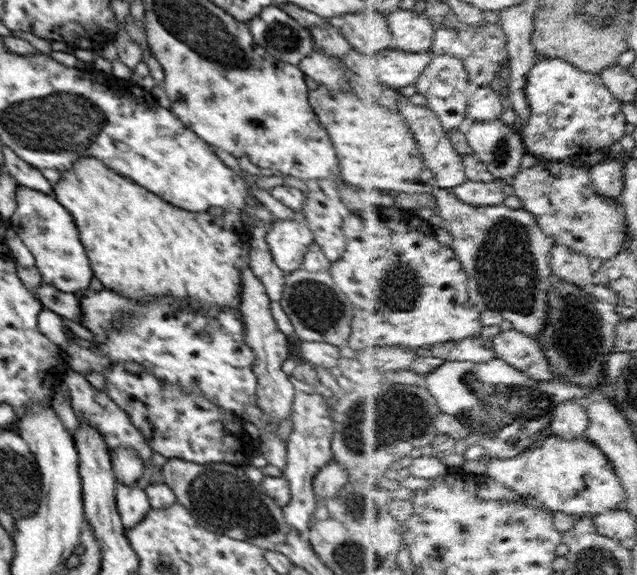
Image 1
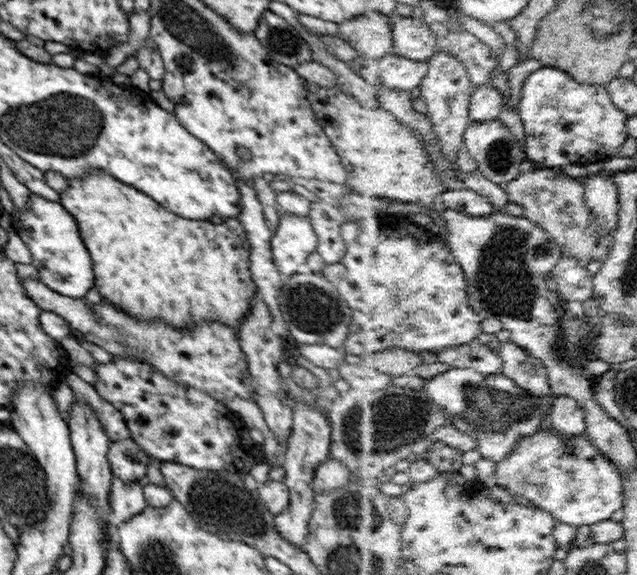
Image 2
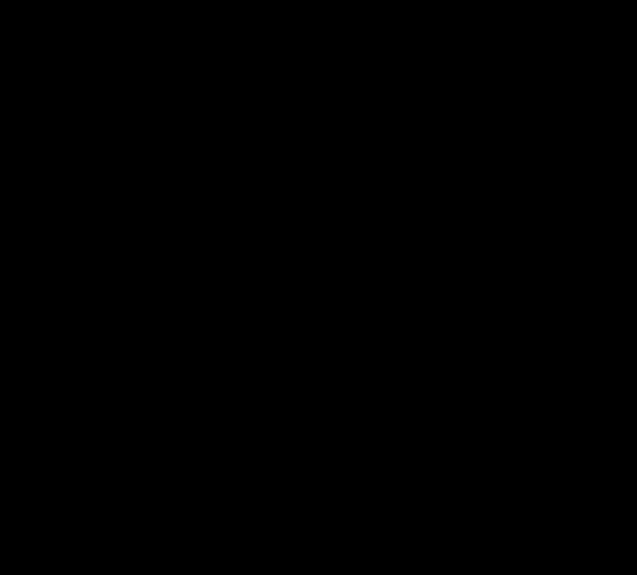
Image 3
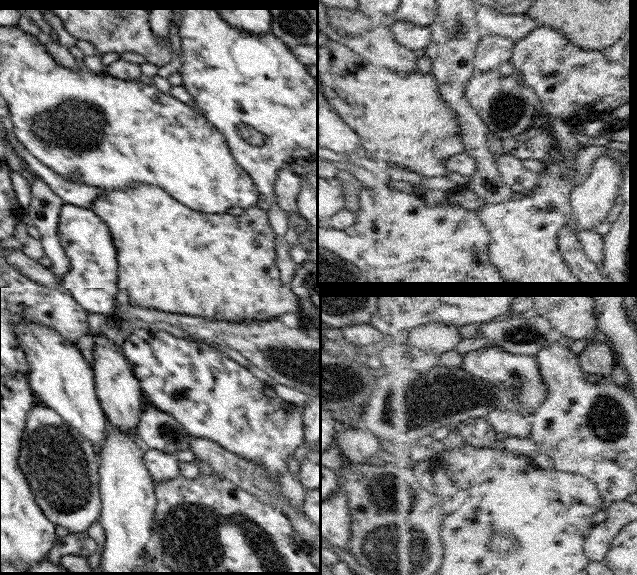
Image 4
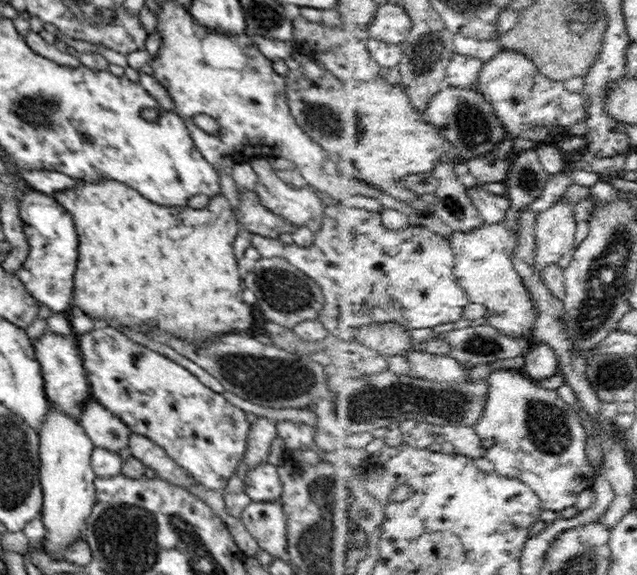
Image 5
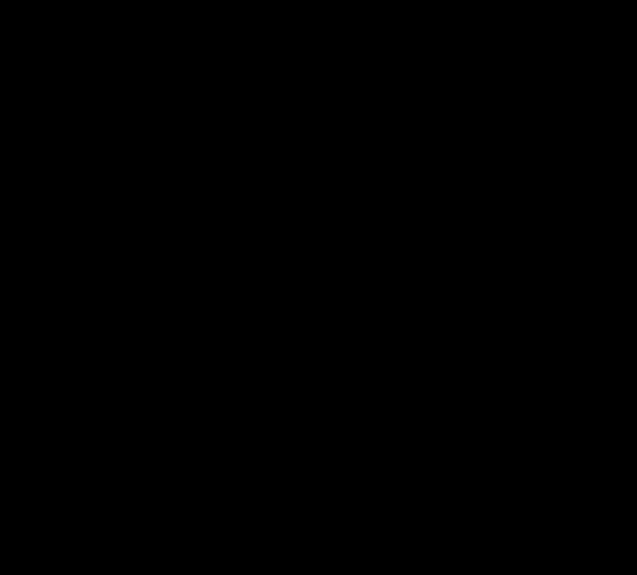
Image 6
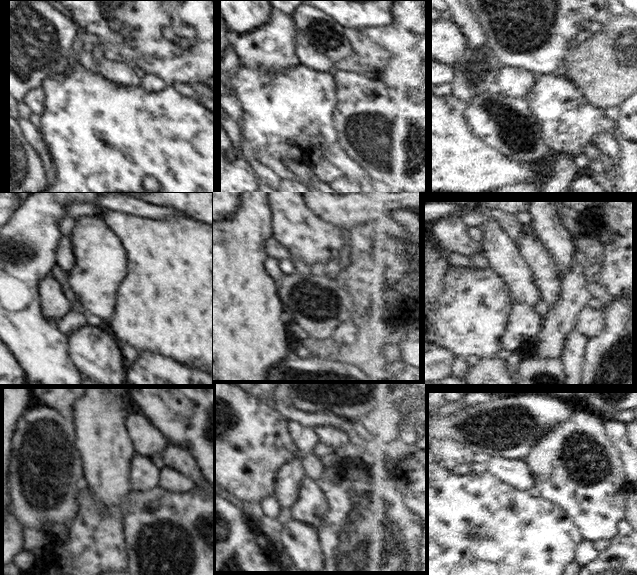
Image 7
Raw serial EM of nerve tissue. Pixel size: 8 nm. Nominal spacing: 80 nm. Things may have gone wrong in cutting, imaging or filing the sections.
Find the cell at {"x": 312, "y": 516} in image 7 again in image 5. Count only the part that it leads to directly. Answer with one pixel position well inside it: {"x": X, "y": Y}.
{"x": 264, "y": 483}

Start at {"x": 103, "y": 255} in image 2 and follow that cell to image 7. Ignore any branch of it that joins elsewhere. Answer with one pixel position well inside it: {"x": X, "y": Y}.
{"x": 197, "y": 293}

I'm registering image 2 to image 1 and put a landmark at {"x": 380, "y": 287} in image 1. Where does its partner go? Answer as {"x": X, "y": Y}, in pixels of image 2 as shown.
{"x": 379, "y": 293}

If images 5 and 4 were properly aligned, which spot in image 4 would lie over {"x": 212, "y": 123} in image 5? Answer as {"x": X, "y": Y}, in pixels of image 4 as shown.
{"x": 248, "y": 130}

